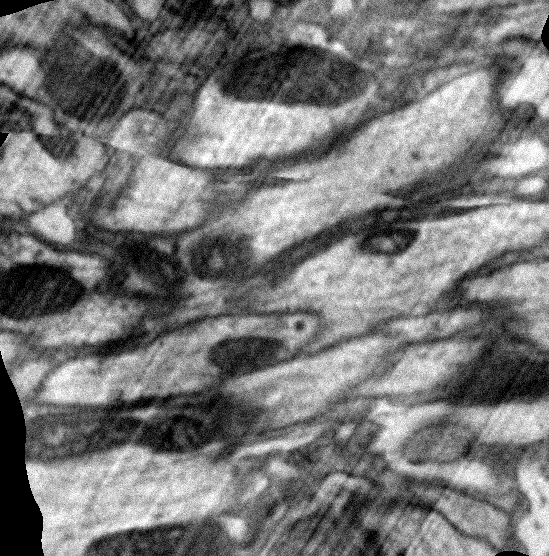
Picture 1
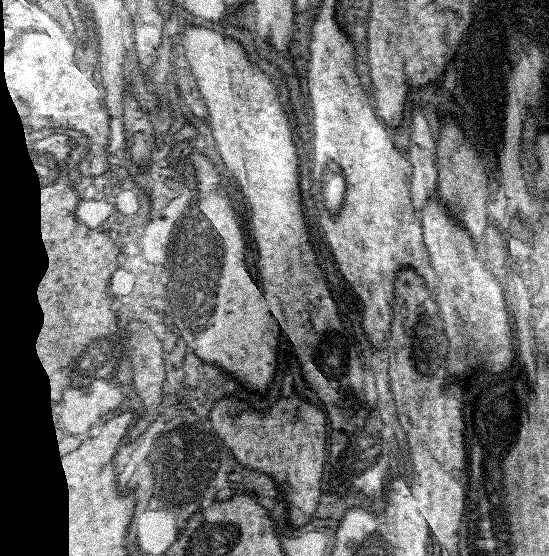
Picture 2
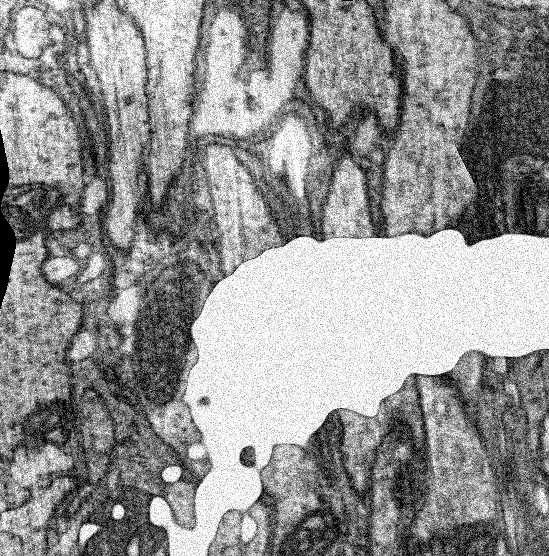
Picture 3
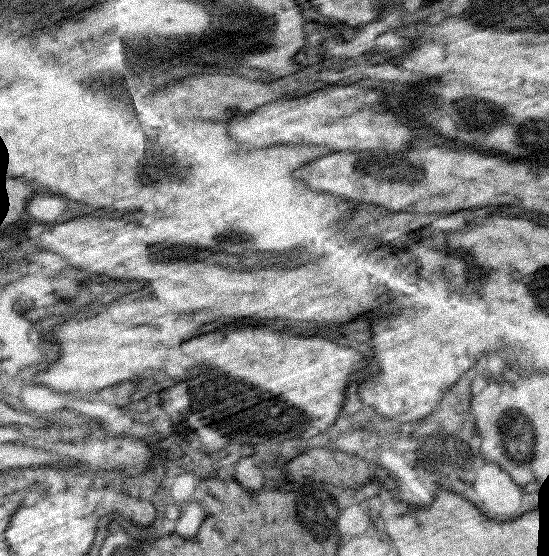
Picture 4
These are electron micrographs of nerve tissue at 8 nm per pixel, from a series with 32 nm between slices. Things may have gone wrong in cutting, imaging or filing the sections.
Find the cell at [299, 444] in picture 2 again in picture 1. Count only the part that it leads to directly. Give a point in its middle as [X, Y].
[167, 194]

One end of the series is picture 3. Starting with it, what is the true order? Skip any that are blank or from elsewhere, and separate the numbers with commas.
3, 2, 1, 4

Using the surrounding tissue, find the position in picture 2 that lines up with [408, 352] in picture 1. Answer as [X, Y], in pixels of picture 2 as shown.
[445, 177]

